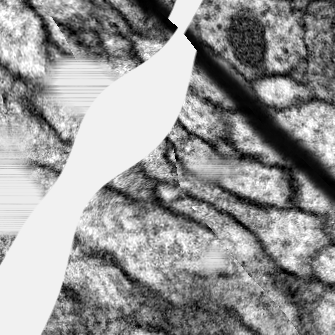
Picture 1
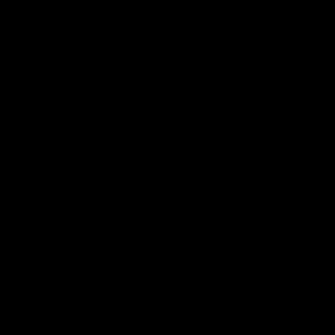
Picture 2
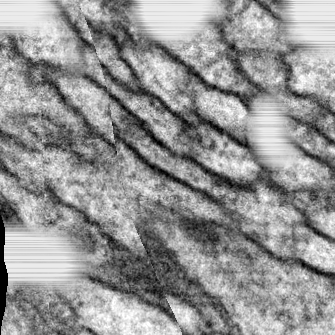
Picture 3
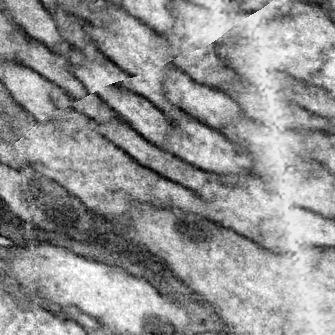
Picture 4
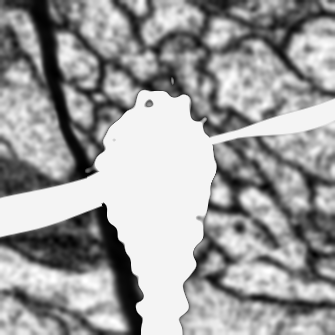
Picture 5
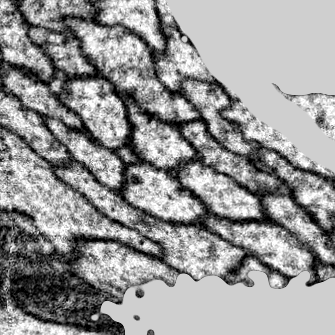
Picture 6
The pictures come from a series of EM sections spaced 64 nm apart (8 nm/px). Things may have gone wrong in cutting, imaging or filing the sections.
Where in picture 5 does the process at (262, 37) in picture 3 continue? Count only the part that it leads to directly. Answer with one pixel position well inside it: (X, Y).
(169, 16)

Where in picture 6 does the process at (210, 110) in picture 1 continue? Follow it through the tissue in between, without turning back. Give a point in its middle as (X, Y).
(104, 116)

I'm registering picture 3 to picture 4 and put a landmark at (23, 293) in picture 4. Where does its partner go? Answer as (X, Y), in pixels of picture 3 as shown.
(38, 317)

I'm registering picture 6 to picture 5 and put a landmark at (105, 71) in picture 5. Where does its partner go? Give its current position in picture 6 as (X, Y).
(138, 128)

